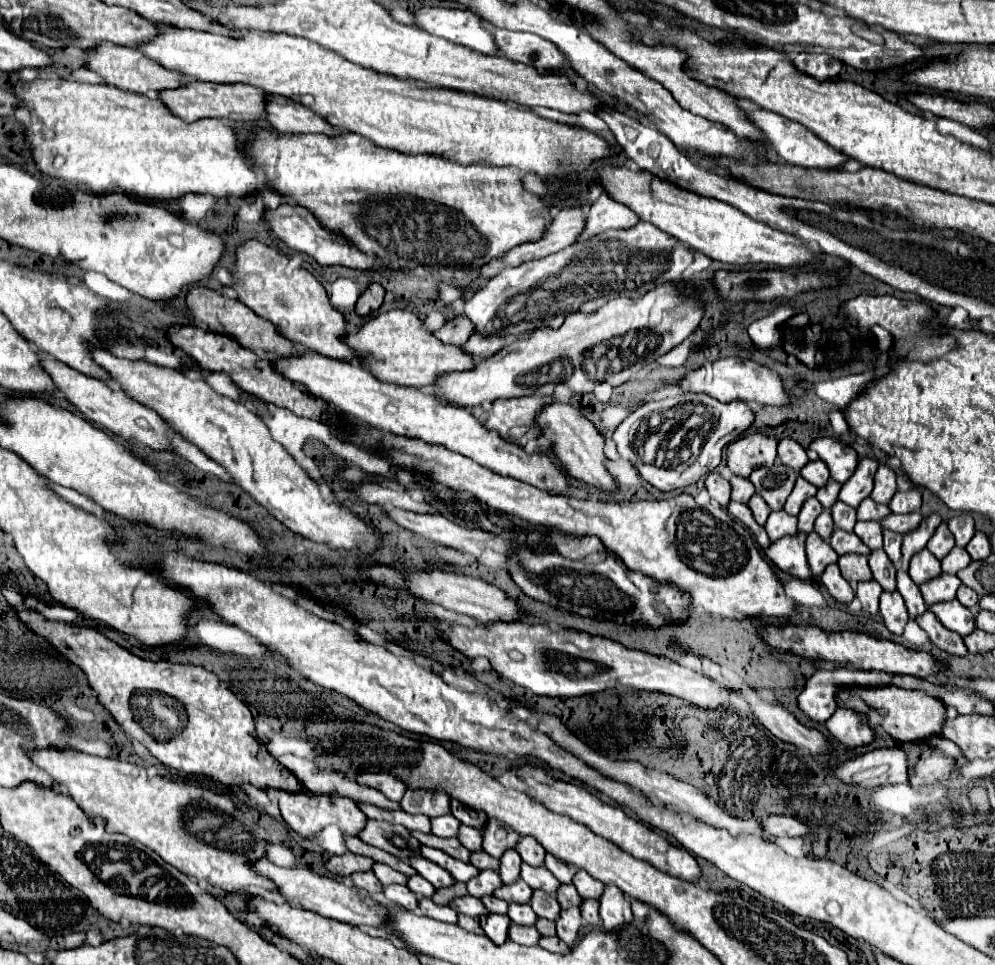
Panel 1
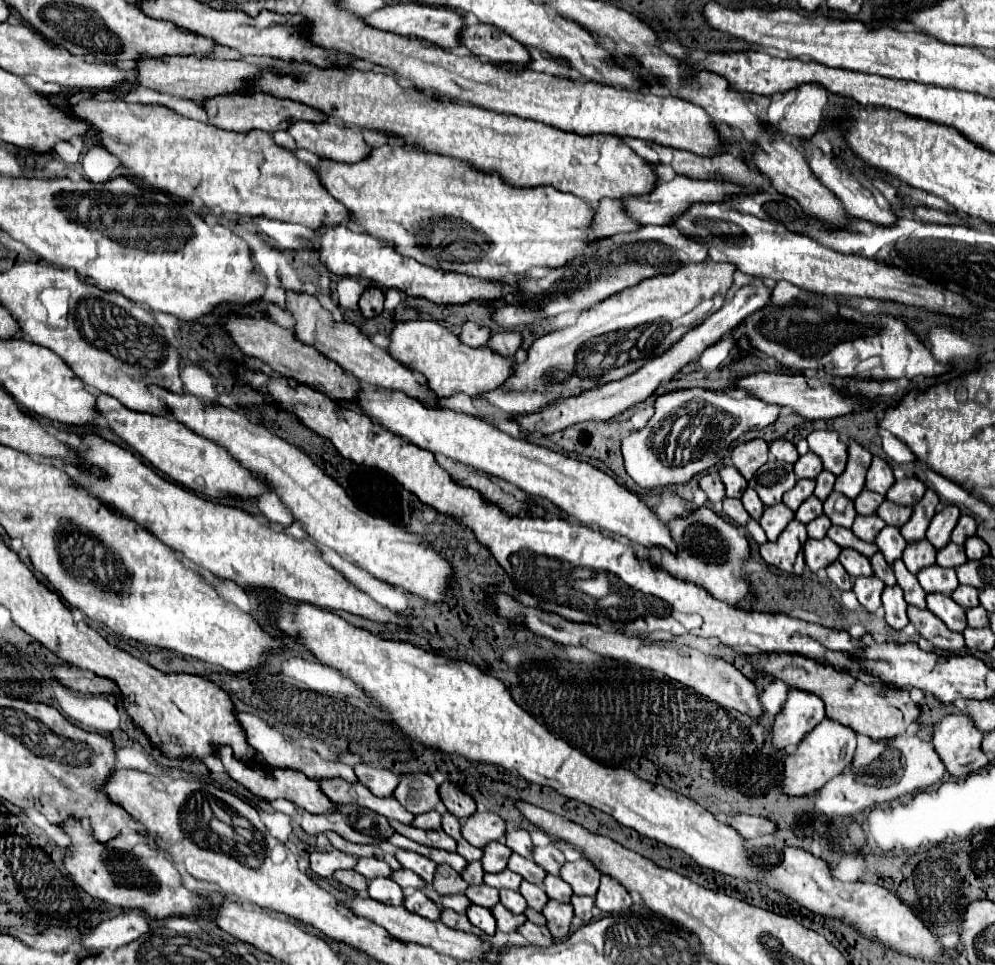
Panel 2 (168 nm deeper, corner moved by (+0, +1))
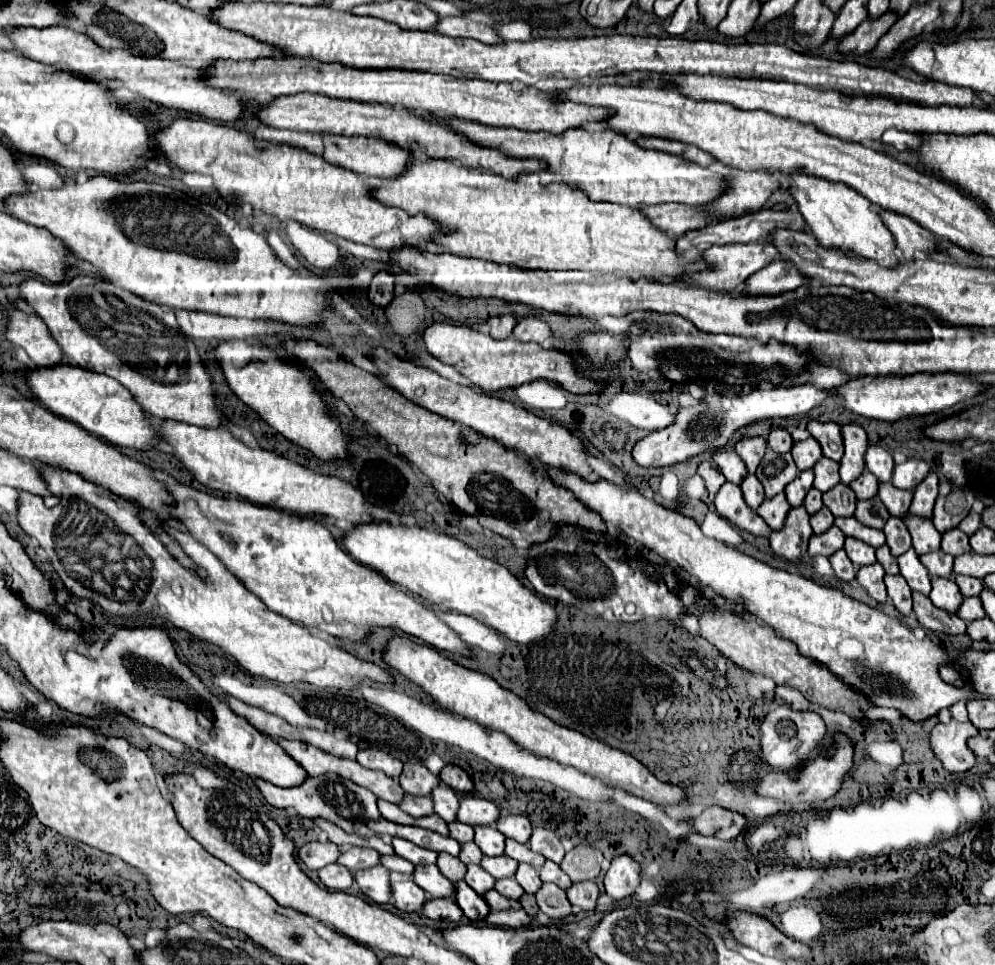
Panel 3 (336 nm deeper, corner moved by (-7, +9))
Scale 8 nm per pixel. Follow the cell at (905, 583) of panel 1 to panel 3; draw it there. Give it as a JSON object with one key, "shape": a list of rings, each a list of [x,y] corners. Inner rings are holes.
{"shape":[[[912,547],[898,557],[898,565],[900,565],[902,577],[908,581],[912,591],[920,591],[924,595],[930,593],[930,575],[926,567],[918,561],[918,555]]]}

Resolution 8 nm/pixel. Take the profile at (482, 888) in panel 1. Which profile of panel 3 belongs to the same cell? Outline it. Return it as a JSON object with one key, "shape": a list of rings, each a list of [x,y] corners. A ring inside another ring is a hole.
{"shape":[[[464,843],[462,849],[460,849],[458,859],[460,859],[462,863],[480,863],[482,851],[476,847],[476,843]]]}

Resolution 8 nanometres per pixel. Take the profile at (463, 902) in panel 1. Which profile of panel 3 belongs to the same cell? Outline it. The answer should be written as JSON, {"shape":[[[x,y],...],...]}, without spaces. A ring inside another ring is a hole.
{"shape":[[[416,865],[414,883],[426,891],[428,897],[452,897],[454,885],[438,871],[436,865]]]}

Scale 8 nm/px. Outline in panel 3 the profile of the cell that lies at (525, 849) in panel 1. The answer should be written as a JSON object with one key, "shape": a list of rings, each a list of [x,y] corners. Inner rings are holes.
{"shape":[[[502,815],[496,821],[496,827],[504,837],[510,837],[518,843],[526,843],[532,835],[532,825],[524,815]]]}

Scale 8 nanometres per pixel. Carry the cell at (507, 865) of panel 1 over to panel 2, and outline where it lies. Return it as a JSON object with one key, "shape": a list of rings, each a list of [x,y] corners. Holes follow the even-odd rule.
{"shape":[[[493,841],[489,843],[485,849],[483,849],[483,859],[481,859],[481,865],[487,873],[501,873],[507,869],[507,861],[509,861],[509,855],[513,853],[507,845],[499,843],[499,841]]]}

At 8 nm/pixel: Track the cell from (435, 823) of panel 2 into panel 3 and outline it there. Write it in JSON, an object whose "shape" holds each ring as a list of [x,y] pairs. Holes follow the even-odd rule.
{"shape":[[[404,795],[404,799],[400,801],[400,809],[412,817],[426,817],[426,815],[434,813],[434,801],[428,795],[424,795],[424,797]]]}

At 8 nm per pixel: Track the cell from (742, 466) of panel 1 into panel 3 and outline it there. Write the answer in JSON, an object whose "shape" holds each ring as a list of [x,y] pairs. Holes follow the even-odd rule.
{"shape":[[[746,437],[736,443],[736,453],[746,463],[748,473],[754,473],[766,453],[766,439],[764,437]]]}

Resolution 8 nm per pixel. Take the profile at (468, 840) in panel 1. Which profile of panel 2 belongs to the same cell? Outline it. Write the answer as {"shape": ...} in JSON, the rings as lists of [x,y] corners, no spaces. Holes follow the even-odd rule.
{"shape":[[[443,813],[443,831],[447,833],[447,835],[451,835],[455,841],[459,841],[461,839],[461,823],[459,823],[459,819],[457,817],[453,817],[451,813]]]}

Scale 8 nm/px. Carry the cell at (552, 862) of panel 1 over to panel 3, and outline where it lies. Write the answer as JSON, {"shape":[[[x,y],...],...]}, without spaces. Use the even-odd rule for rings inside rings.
{"shape":[[[534,827],[530,835],[530,849],[536,853],[542,853],[546,859],[552,859],[554,863],[560,863],[564,857],[564,847],[558,839],[558,835],[552,829],[546,827]]]}

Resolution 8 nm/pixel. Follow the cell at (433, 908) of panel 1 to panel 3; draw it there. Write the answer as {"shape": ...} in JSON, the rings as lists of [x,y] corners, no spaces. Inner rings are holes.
{"shape":[[[398,881],[392,883],[392,899],[394,907],[404,913],[420,913],[426,901],[426,893],[414,881]]]}

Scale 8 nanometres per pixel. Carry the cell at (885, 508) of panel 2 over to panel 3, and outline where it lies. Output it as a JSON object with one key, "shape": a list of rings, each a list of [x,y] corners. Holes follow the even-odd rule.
{"shape":[[[892,483],[878,485],[878,497],[894,517],[904,517],[912,503],[912,491],[904,491],[894,487]]]}

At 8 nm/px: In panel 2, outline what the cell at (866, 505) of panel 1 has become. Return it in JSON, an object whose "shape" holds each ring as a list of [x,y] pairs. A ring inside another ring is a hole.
{"shape":[[[865,489],[865,491],[861,491],[861,495],[853,503],[855,503],[855,511],[859,515],[873,515],[883,501],[885,501],[883,495],[877,495],[877,493]]]}

